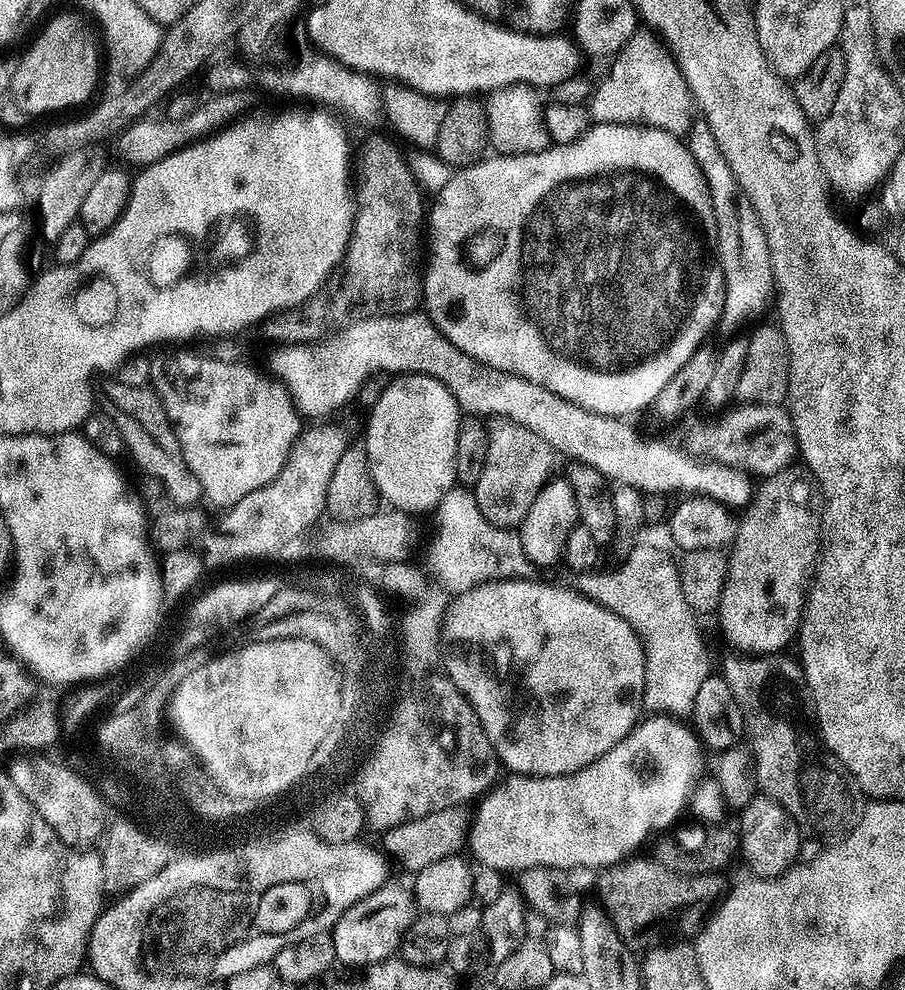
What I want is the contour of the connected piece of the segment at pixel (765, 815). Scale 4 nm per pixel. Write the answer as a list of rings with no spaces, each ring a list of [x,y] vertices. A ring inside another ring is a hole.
[[[758,794],[745,808],[739,809],[738,816],[740,816],[738,835],[742,860],[748,863],[748,868],[752,871],[749,873],[753,877],[773,880],[775,876],[781,876],[801,859],[800,839],[802,839],[802,833],[800,827],[774,798]]]

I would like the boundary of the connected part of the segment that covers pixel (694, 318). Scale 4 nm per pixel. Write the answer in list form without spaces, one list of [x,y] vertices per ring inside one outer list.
[[[593,123],[582,138],[578,138],[569,144],[552,144],[546,150],[538,154],[524,154],[518,156],[501,156],[499,154],[489,155],[487,158],[481,158],[475,164],[469,164],[467,168],[459,169],[442,186],[440,192],[435,193],[433,202],[426,212],[426,267],[422,272],[422,308],[426,313],[432,325],[446,339],[458,346],[466,354],[470,354],[478,362],[482,362],[491,368],[497,368],[502,372],[508,372],[510,375],[521,376],[522,378],[534,382],[538,386],[546,386],[554,394],[590,410],[594,414],[603,416],[618,416],[621,418],[631,417],[631,412],[640,412],[643,408],[651,409],[656,403],[658,394],[662,394],[662,386],[686,366],[686,358],[694,354],[694,350],[700,348],[704,343],[704,338],[708,331],[714,329],[720,323],[720,315],[724,312],[724,284],[723,276],[715,259],[711,255],[706,256],[704,246],[704,235],[709,235],[713,227],[711,200],[708,197],[707,184],[704,182],[703,174],[688,149],[687,143],[683,139],[672,135],[671,132],[662,132],[657,128],[645,128],[638,124],[598,124]]]

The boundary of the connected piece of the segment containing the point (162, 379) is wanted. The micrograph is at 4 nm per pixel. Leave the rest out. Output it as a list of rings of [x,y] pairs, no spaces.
[[[180,350],[169,351],[172,352],[169,356],[152,360],[151,387],[166,410],[166,418],[170,418],[186,466],[202,486],[203,499],[219,510],[227,510],[234,506],[234,502],[246,498],[246,494],[254,494],[254,490],[278,478],[301,436],[301,409],[292,401],[284,384],[267,371],[251,368],[251,363],[231,365],[216,360],[212,354],[194,356],[190,352],[176,351]]]

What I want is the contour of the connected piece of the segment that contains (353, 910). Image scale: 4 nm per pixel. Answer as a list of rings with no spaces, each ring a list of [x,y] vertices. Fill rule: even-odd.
[[[385,883],[354,906],[350,906],[350,910],[346,910],[330,929],[337,961],[341,965],[352,964],[353,969],[358,969],[397,955],[404,935],[417,916],[418,909],[411,891],[407,887],[399,888],[396,884]]]

